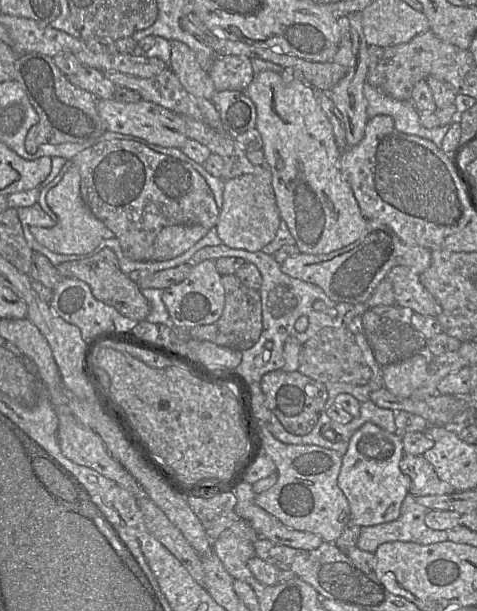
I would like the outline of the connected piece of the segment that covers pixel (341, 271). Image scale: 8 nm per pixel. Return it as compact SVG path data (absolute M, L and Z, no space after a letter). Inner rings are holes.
M367 220L363 234L355 242L328 254L304 254L288 257L280 266L288 276L319 286L335 302L366 302L379 283L395 266L407 266L420 275L431 264L431 250L404 243L387 225Z

